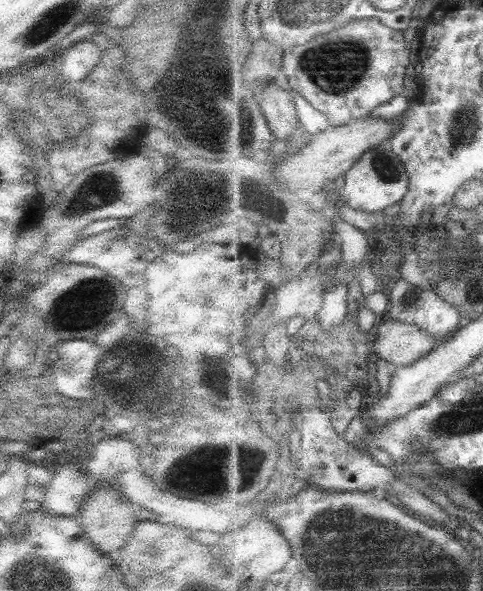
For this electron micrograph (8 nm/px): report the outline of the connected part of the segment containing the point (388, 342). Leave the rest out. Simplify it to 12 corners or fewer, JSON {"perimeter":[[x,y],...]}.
{"perimeter":[[382,319],[373,352],[398,368],[437,346],[430,331]]}

